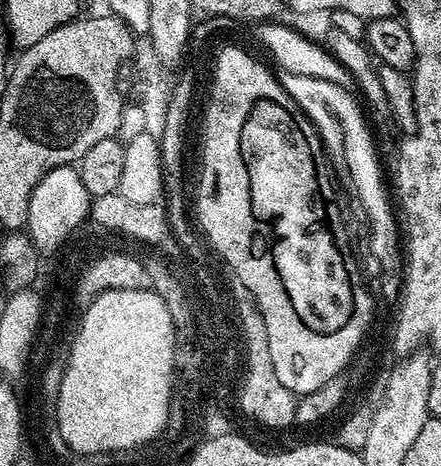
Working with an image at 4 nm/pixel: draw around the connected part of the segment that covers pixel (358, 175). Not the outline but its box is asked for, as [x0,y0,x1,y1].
[278,72,391,217]

